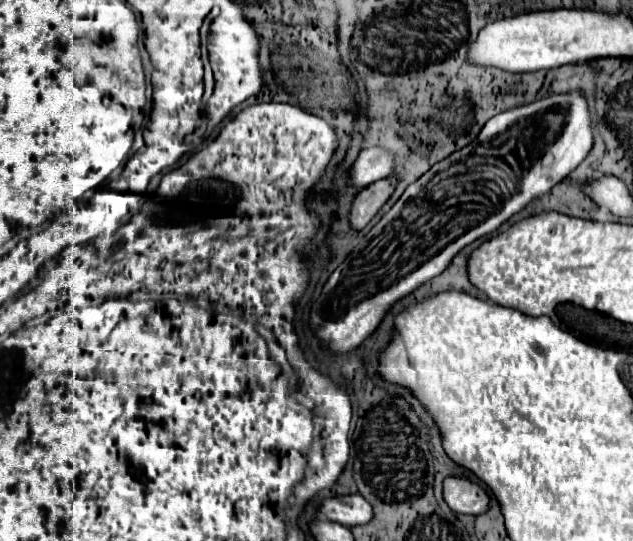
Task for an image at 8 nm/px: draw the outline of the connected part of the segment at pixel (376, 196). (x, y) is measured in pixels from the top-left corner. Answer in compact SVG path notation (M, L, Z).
M383 178L355 194L355 200L349 210L349 224L353 230L361 230L377 214L381 204L385 204L385 200L389 200L389 196L393 192L393 184L395 182L391 178Z

